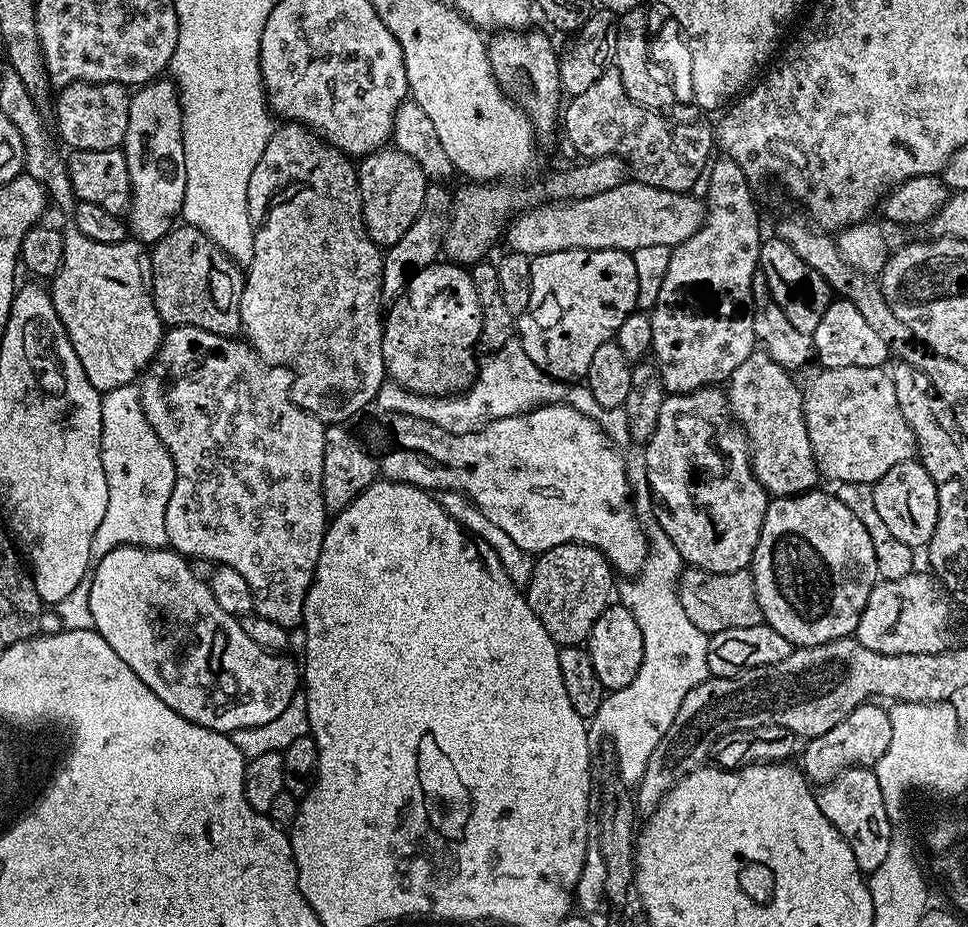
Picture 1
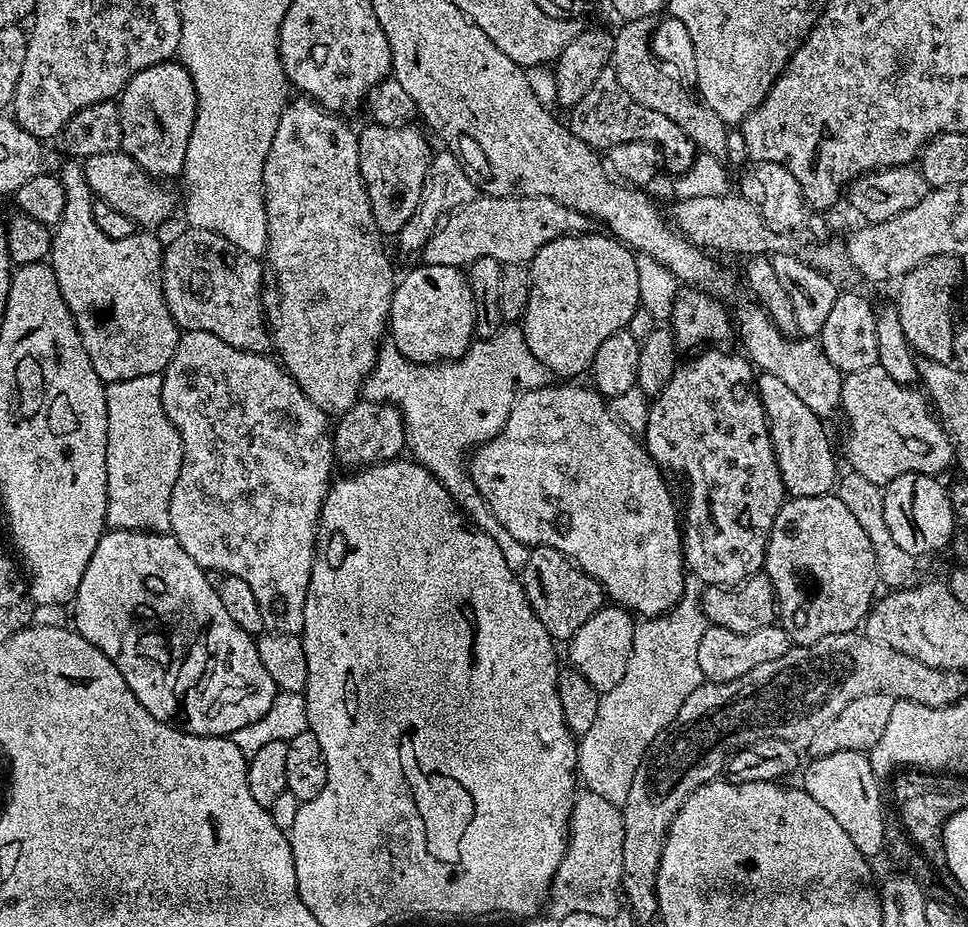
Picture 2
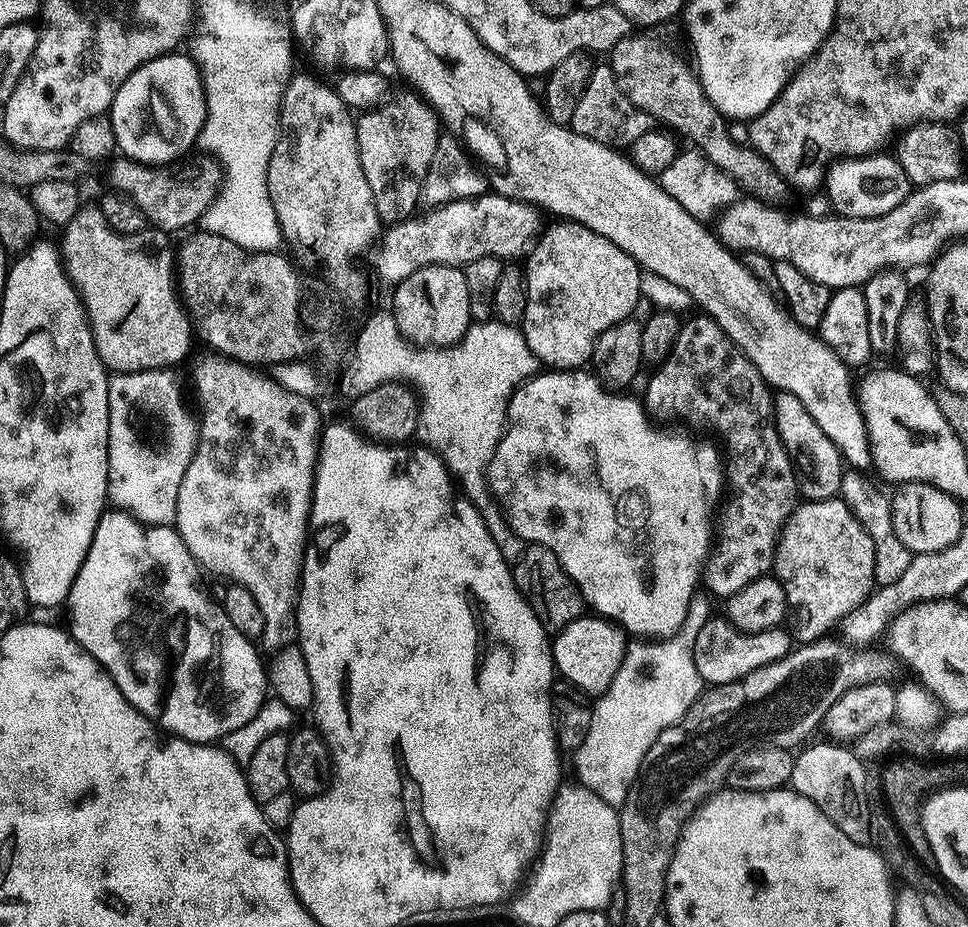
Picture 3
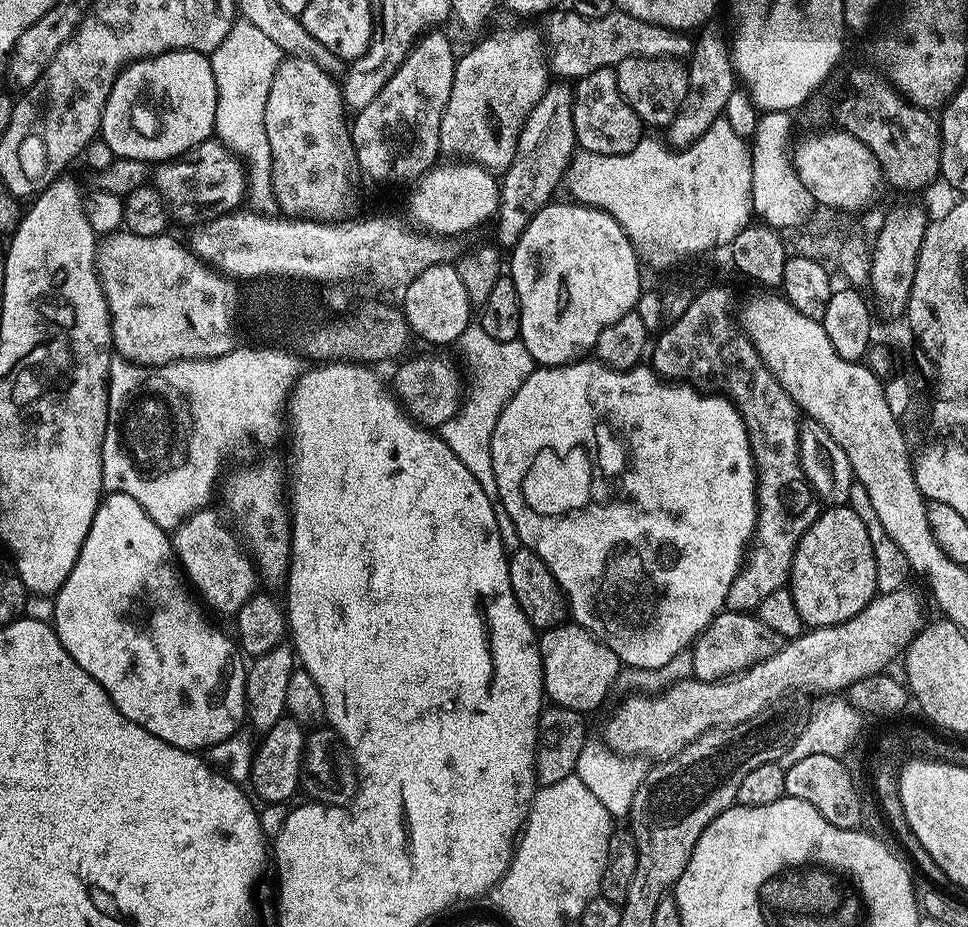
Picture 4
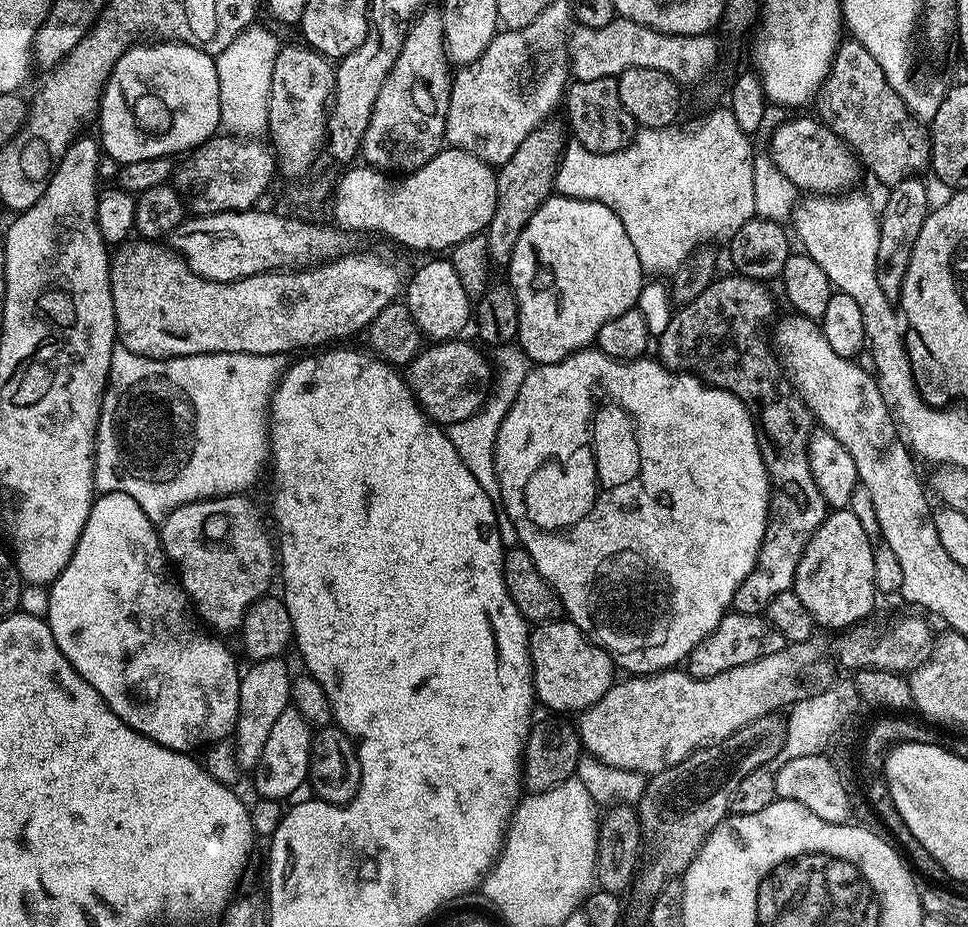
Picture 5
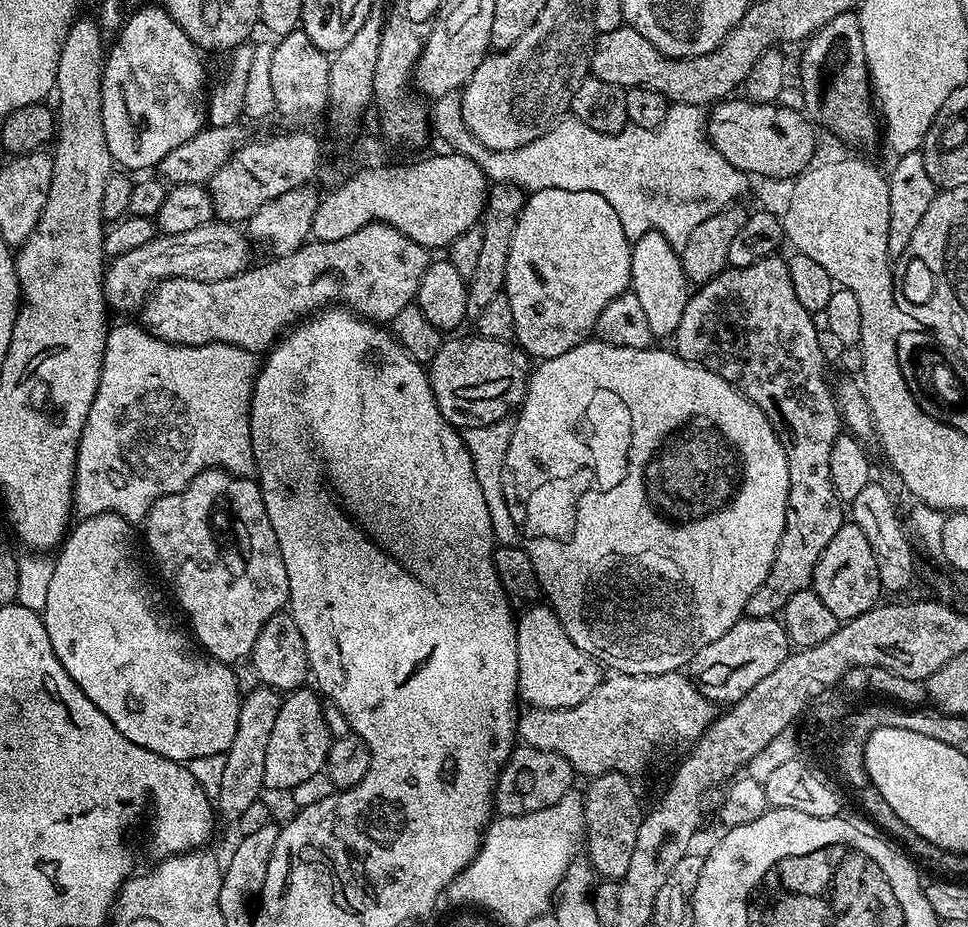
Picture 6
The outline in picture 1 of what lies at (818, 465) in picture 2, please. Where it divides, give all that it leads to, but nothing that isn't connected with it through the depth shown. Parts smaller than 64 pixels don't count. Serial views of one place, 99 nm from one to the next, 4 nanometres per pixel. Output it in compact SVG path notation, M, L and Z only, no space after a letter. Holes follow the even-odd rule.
M757 350L738 366L730 381L734 419L750 441L756 477L773 497L811 492L822 480L806 428L804 392L792 380L793 373L778 366L763 350Z

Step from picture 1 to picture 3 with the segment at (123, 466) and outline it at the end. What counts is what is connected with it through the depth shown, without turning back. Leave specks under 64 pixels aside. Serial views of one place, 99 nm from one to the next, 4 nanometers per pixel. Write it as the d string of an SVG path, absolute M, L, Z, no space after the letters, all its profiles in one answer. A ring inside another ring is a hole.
M172 370L151 372L122 372L108 381L108 413L110 414L110 434L108 435L108 498L119 511L129 512L134 519L145 526L154 524L175 525L178 490L186 478L187 467L196 453L200 441L198 420L192 417L180 380ZM168 400L176 411L176 417L168 424ZM168 428L180 437L176 444L180 448L168 448Z

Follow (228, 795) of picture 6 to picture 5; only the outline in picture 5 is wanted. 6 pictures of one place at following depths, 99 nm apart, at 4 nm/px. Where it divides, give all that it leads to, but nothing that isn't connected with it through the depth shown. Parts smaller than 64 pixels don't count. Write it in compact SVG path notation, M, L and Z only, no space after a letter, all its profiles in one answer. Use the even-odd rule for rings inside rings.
M283 659L258 660L251 665L249 672L240 677L238 690L238 718L234 733L236 763L241 769L252 770L262 758L262 750L266 747L266 738L270 738L270 729L274 721L282 715L282 710L290 706L292 699L293 677L288 676L288 668Z

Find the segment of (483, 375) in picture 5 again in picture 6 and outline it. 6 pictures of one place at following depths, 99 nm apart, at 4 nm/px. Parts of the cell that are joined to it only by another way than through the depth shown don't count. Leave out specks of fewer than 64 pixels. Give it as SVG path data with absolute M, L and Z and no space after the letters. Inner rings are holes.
M471 335L460 336L457 340L445 339L426 371L438 410L453 428L488 430L491 424L506 419L508 415L511 417L524 403L530 360L515 343Z

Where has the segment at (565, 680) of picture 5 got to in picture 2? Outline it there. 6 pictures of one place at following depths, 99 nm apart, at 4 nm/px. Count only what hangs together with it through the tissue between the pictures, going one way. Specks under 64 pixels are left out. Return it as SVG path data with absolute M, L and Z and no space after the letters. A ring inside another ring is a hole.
M601 607L589 620L582 622L572 639L567 641L567 663L579 670L582 678L586 678L586 682L590 682L590 686L594 686L597 692L603 694L614 690L614 686L622 682L622 674L626 674L626 662L630 662L632 657L635 629L633 613L627 608Z

